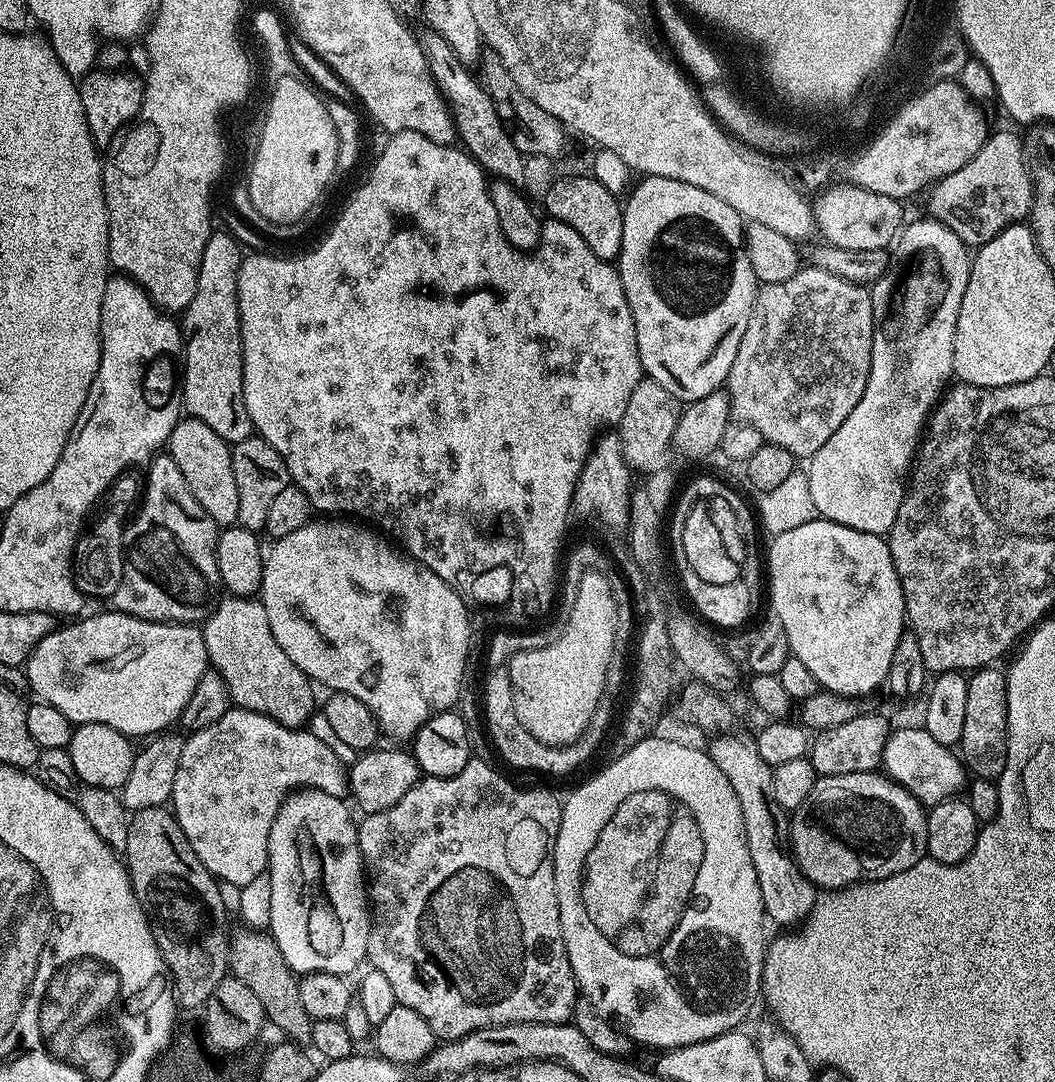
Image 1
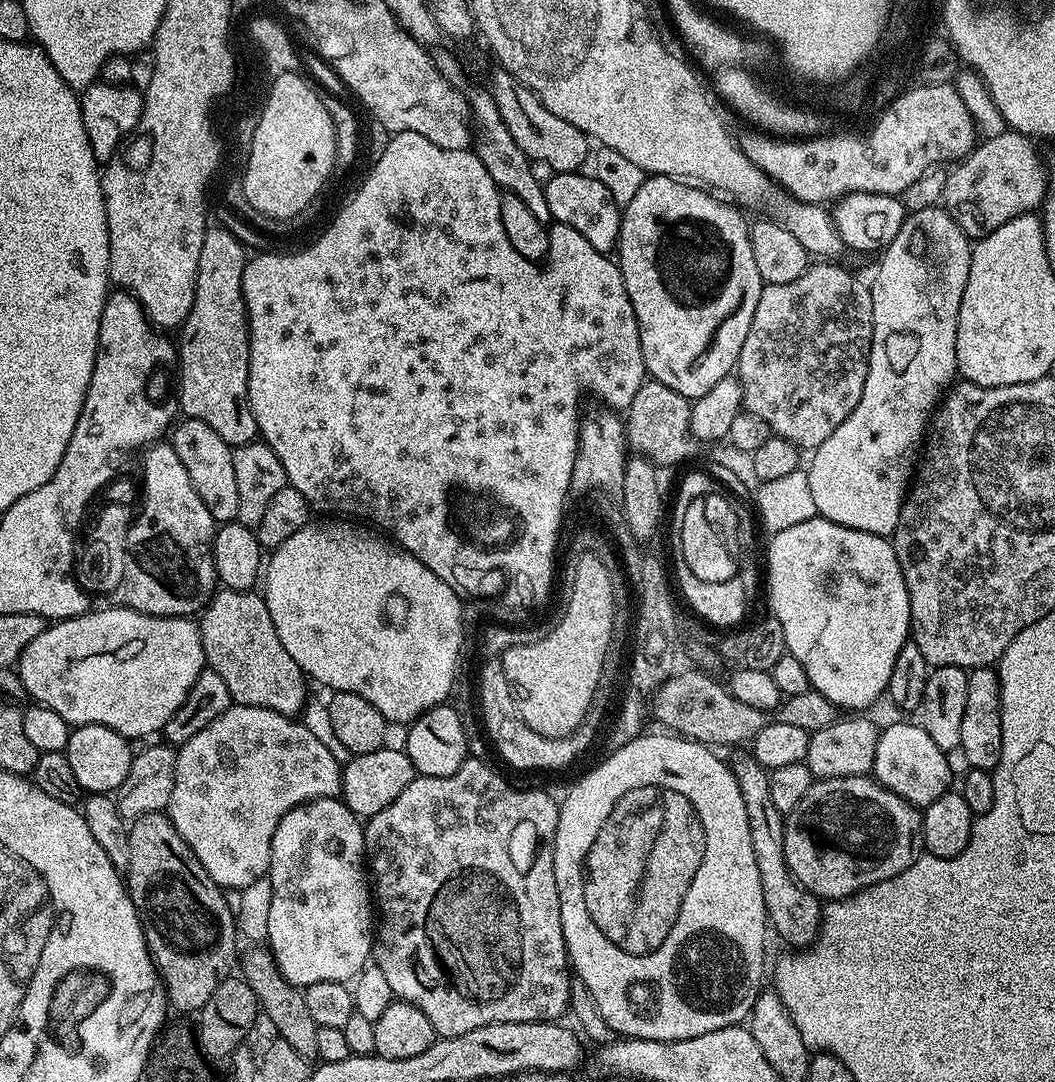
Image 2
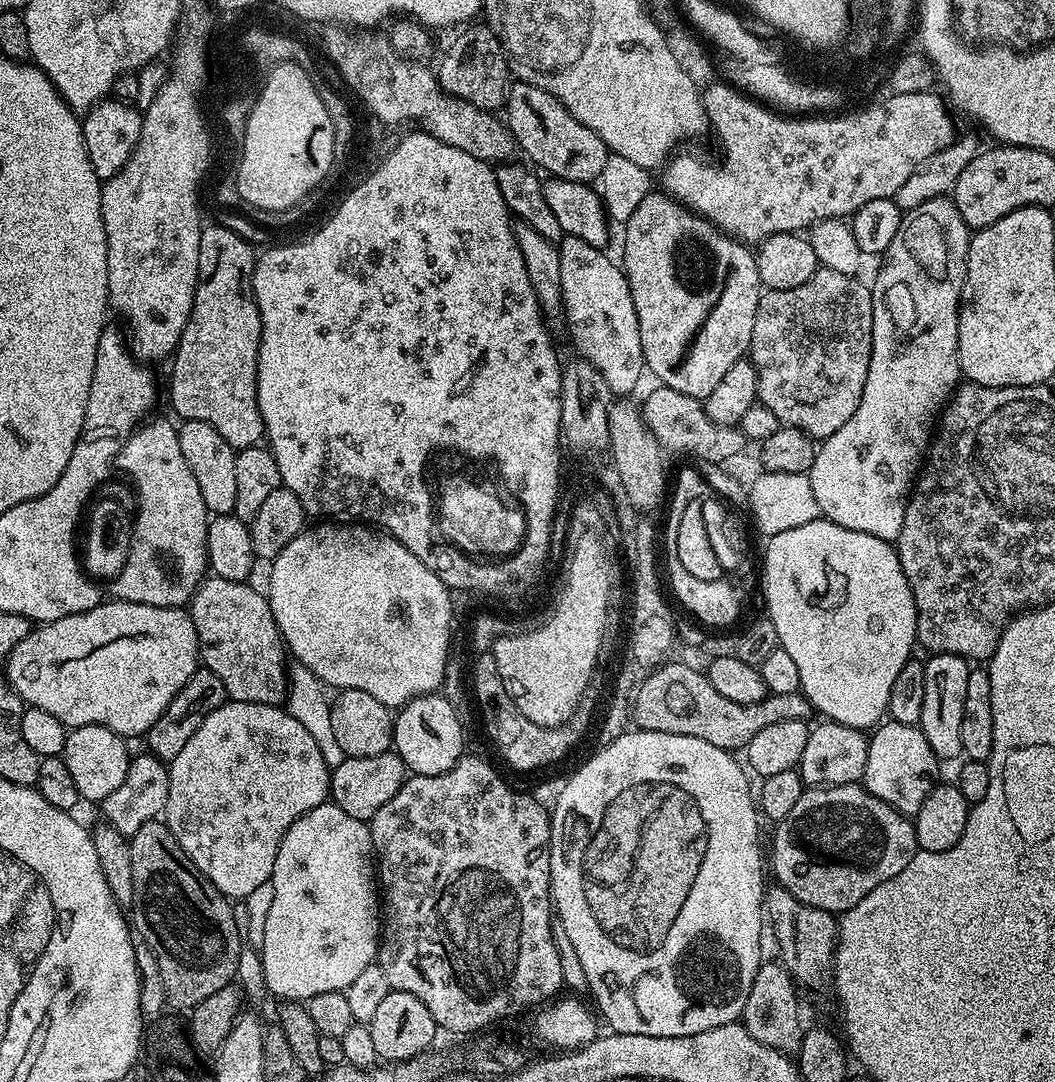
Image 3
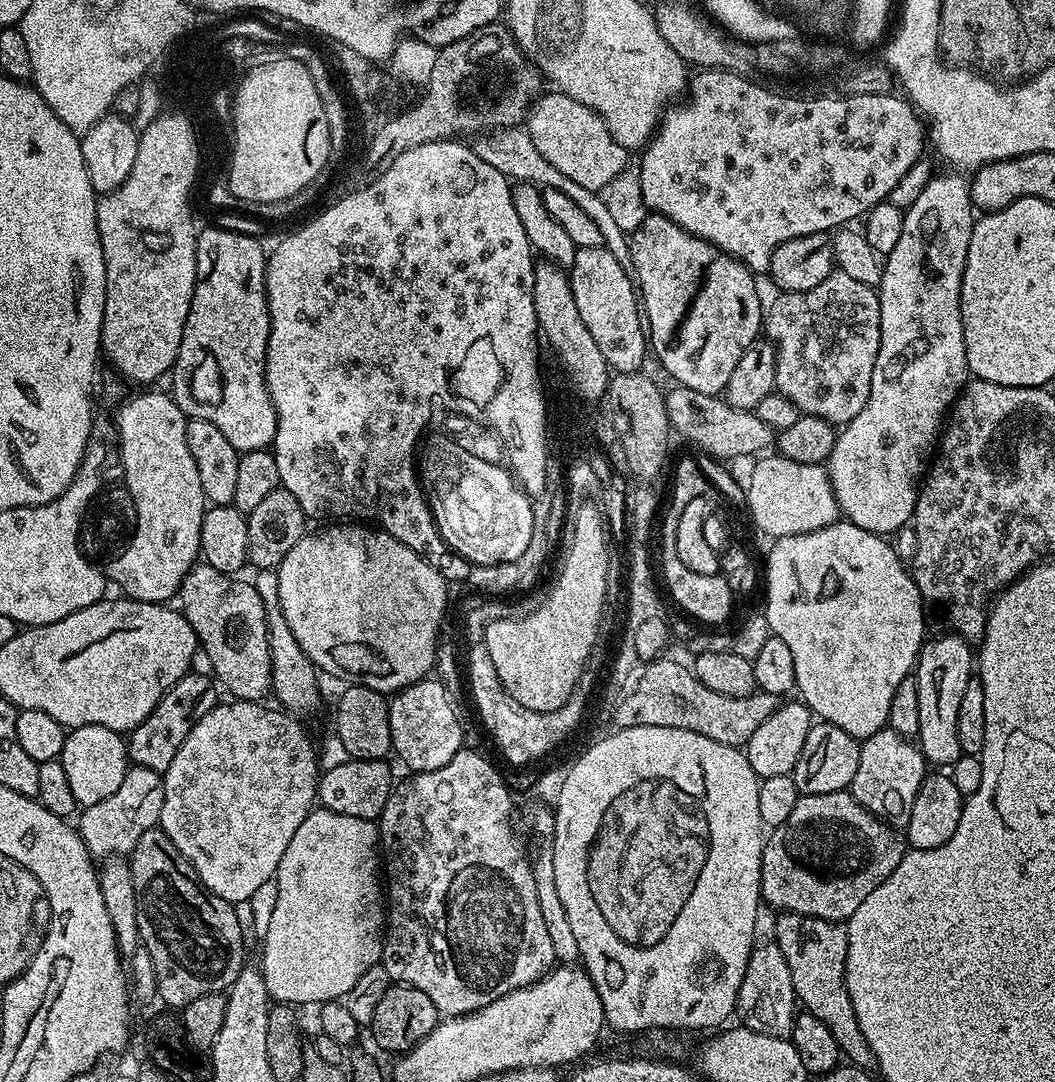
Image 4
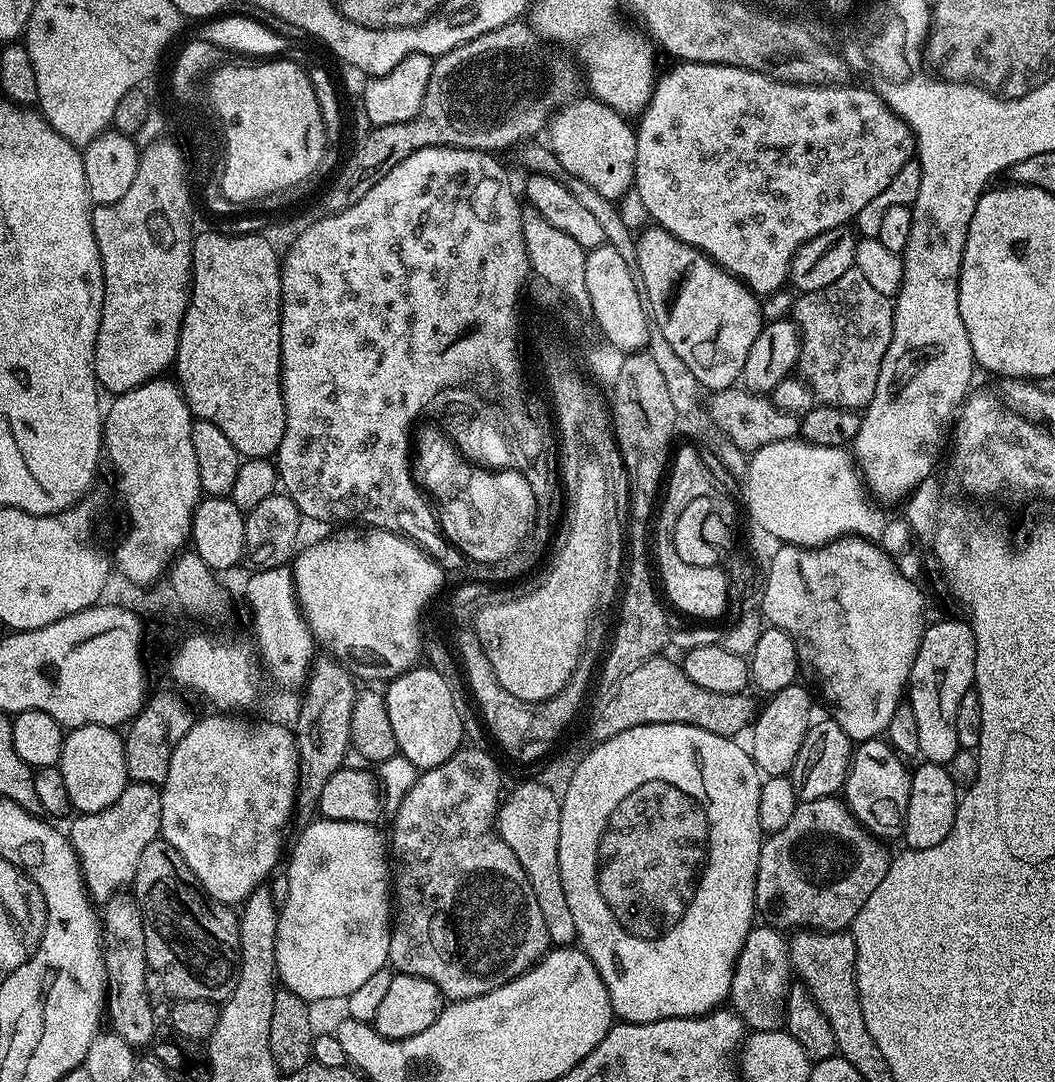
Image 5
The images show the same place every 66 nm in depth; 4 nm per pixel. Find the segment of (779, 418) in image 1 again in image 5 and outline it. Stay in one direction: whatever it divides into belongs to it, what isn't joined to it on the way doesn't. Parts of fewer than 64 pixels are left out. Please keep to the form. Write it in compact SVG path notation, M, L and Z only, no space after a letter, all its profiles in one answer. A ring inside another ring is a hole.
M856 267L822 290L795 297L791 319L799 329L799 379L821 405L863 410L874 398L878 370L892 337L893 301L878 294Z

